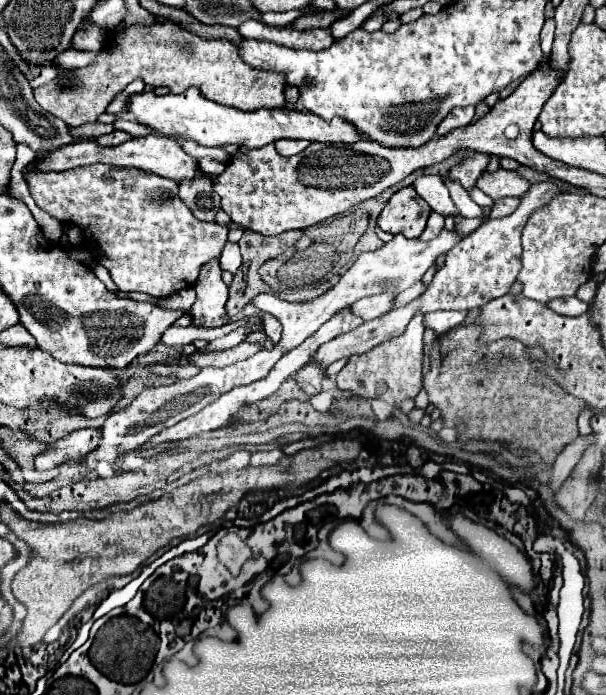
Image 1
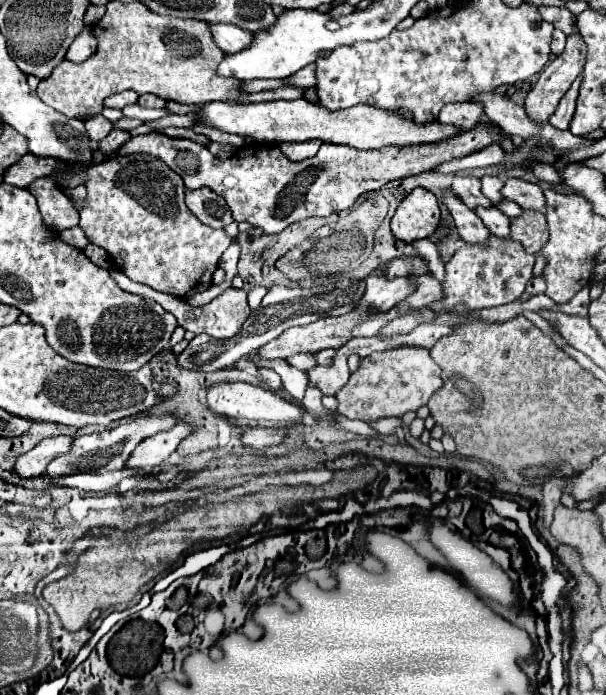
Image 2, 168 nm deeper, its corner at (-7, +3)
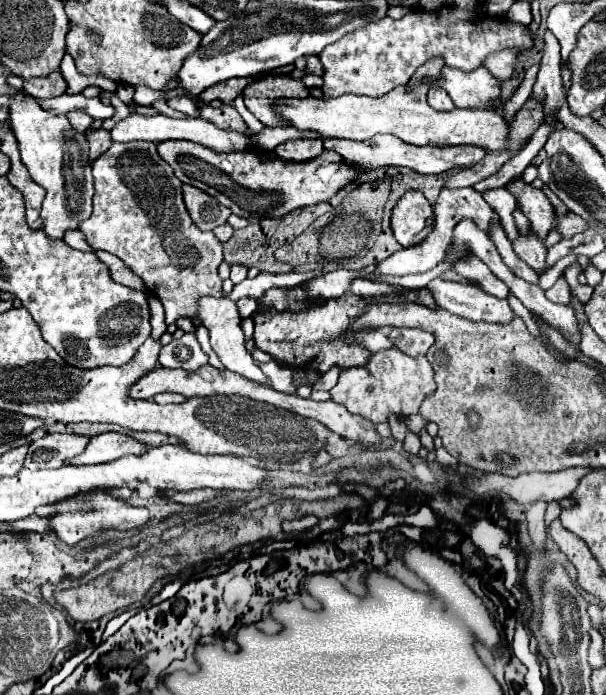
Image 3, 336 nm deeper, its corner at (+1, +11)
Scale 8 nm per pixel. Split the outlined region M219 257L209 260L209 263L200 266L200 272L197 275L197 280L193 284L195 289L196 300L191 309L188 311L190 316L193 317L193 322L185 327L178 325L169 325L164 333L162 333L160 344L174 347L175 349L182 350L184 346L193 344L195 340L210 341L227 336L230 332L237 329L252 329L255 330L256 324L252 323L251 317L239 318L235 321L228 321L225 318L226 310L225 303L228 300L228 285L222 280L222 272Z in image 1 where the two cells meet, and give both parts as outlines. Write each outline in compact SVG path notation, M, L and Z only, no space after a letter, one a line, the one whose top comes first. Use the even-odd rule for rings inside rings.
M219 257L200 266L193 284L196 300L188 311L193 324L202 327L217 327L226 323L225 303L228 300L228 285L222 280Z
M246 317L235 321L227 320L222 326L217 327L202 327L193 323L185 327L169 325L162 333L160 344L182 350L184 346L193 344L195 340L205 340L210 343L241 328L255 330L256 324L252 323L251 317Z

